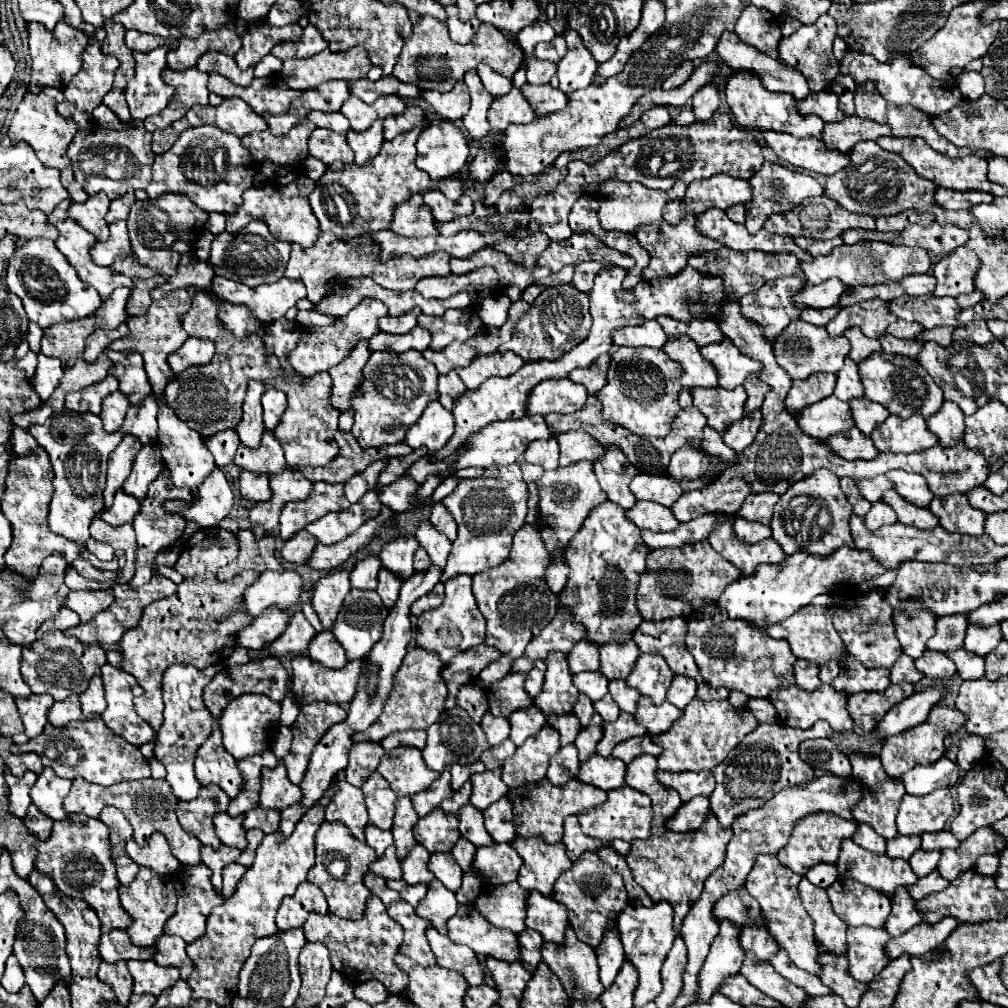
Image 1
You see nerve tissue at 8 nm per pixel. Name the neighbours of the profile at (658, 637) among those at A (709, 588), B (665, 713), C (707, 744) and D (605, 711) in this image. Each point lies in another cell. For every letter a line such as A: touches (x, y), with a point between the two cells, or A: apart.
A: touches (664, 618)
B: apart
C: touches (710, 700)
D: apart

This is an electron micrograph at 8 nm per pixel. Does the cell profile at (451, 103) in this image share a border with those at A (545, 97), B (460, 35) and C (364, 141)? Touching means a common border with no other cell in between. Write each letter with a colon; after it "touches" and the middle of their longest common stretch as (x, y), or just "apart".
A: apart
B: apart
C: apart

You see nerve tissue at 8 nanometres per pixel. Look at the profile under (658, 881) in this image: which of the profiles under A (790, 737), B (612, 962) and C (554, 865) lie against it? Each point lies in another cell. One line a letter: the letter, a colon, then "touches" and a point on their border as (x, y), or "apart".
A: touches (718, 820)
B: apart
C: apart

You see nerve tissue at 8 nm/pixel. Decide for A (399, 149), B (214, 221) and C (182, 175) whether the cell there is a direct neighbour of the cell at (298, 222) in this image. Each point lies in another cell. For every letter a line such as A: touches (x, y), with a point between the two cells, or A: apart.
A: touches (311, 209)
B: touches (225, 221)
C: touches (241, 203)

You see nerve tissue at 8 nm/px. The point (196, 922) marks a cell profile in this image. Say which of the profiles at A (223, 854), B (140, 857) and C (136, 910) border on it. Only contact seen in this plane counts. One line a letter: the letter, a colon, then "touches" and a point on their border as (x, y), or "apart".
A: touches (210, 876)
B: touches (176, 871)
C: touches (176, 903)

